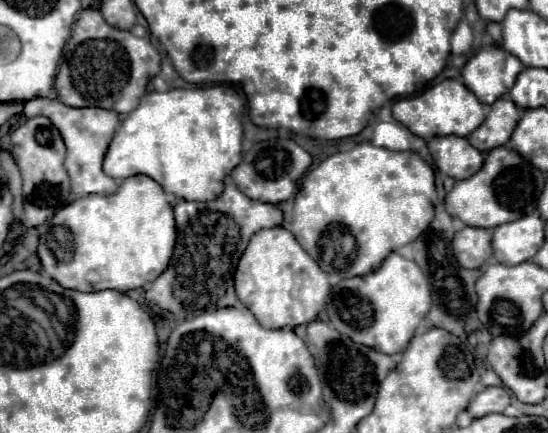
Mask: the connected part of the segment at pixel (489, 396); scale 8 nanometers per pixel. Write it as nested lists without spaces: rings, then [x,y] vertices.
[[[486,387],[468,405],[470,417],[484,417],[488,413],[502,413],[510,403],[508,393],[502,387]]]

